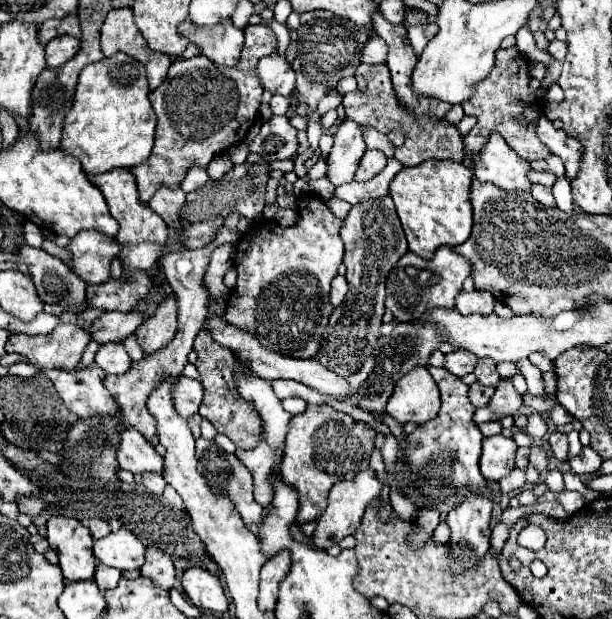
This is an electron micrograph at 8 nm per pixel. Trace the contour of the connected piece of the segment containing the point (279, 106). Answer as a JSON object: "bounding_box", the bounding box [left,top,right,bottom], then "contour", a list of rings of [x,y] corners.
{"bounding_box":[270,96,290,114],"contour":[[[272,96],[272,100],[270,100],[270,110],[272,110],[272,114],[286,114],[288,112],[288,108],[290,108],[290,98],[284,98],[284,96]]]}

